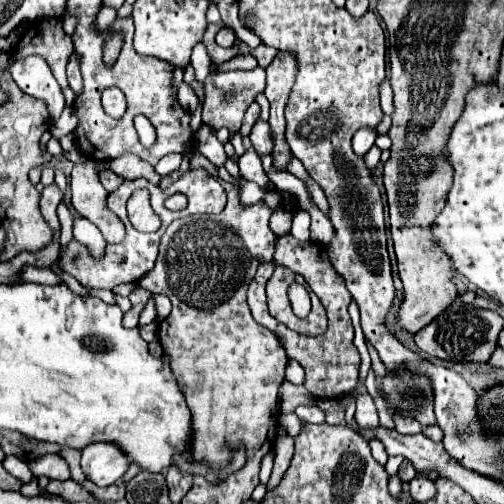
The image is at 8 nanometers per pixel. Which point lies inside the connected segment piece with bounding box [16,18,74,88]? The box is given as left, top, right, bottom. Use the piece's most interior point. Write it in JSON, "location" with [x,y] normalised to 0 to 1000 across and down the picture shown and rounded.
{"location":[91,77]}

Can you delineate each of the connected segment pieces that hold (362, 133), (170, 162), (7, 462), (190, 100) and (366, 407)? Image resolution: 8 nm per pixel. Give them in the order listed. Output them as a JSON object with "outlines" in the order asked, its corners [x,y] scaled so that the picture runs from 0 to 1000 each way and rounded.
{"outlines":[[[[714,254],[702,274],[698,274],[698,290],[702,290],[702,302],[710,310],[722,310],[738,290],[742,290],[742,278],[746,278],[746,258],[734,258],[734,254]]],[[[337,306],[337,310],[325,310],[306,333],[310,333],[321,349],[329,349],[329,345],[353,337],[357,325],[361,325],[361,306]]],[[[14,903],[4,921],[8,929],[24,940],[24,944],[32,944],[36,952],[44,952],[48,960],[52,960],[52,956],[60,956],[60,952],[67,948],[67,940],[60,937],[56,921],[52,921],[48,913],[32,909],[28,903]]],[[[365,161],[357,165],[351,194],[361,214],[375,224],[383,224],[395,208],[385,179]]],[[[714,770],[714,786],[706,794],[706,841],[714,849],[746,849],[750,845],[750,817],[746,817],[742,794],[726,778],[726,770]]]]}

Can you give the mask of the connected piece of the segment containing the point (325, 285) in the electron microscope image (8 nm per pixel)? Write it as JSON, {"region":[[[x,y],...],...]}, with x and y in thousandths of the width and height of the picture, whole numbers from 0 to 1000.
{"region":[[[560,464],[548,472],[548,496],[540,520],[548,528],[567,528],[579,540],[591,540],[603,548],[611,567],[627,587],[635,587],[639,607],[651,619],[651,655],[635,667],[599,667],[587,659],[575,659],[563,643],[544,635],[536,623],[524,623],[524,643],[536,651],[544,663],[560,667],[563,694],[571,710],[591,714],[599,730],[607,734],[607,758],[603,766],[611,778],[635,794],[635,790],[675,790],[675,778],[694,778],[706,766],[710,750],[710,730],[714,730],[714,698],[702,687],[702,651],[698,635],[690,627],[690,603],[698,595],[687,560],[671,540],[663,540],[663,528],[655,524],[647,492],[639,492],[627,480],[587,480],[579,464]]]}

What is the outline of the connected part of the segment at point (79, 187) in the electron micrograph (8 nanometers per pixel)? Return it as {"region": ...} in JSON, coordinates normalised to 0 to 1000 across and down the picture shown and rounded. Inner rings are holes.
{"region":[[[187,317],[147,325],[139,345],[139,377],[143,377],[143,409],[155,417],[159,429],[175,433],[198,452],[214,484],[234,484],[234,476],[246,476],[250,452],[242,437],[234,437],[234,429],[226,429],[210,413],[214,377],[198,361]]]}

